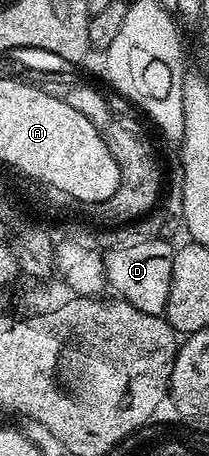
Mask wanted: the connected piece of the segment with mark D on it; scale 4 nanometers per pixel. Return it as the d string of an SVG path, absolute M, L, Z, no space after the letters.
M134 240L119 250L105 251L102 259L109 289L114 289L119 299L132 303L140 312L165 315L168 288L172 284L174 251L175 247L166 240L161 243Z

